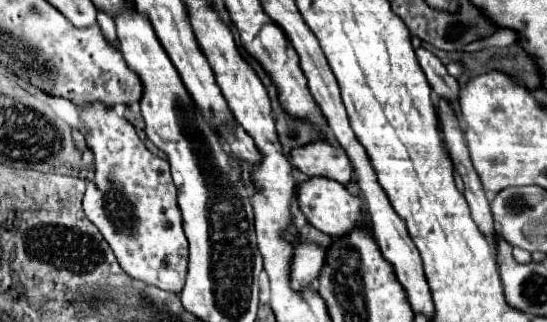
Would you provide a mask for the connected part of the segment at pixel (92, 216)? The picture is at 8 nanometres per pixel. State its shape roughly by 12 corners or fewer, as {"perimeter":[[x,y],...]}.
{"perimeter":[[112,107],[76,109],[86,217],[132,279],[180,293],[170,165]]}

